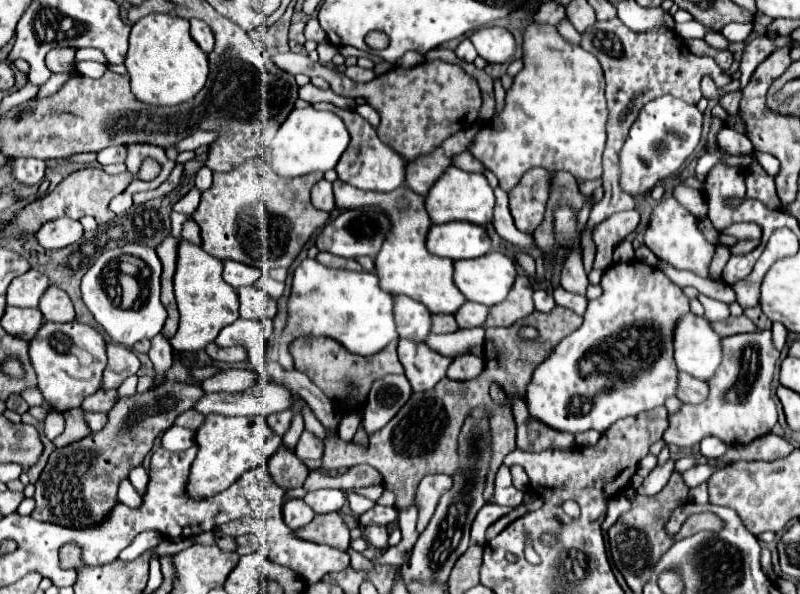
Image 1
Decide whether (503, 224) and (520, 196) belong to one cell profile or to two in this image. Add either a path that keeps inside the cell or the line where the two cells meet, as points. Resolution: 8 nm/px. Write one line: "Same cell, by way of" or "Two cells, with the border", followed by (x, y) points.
Two cells, with the border (508, 193), (509, 209), (512, 218), (514, 219), (516, 228), (518, 228), (519, 231), (532, 235)

